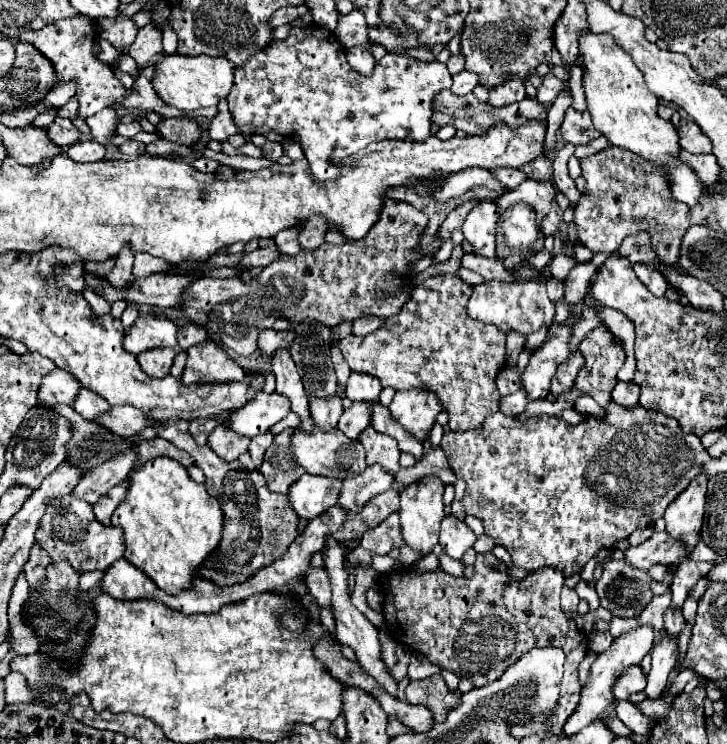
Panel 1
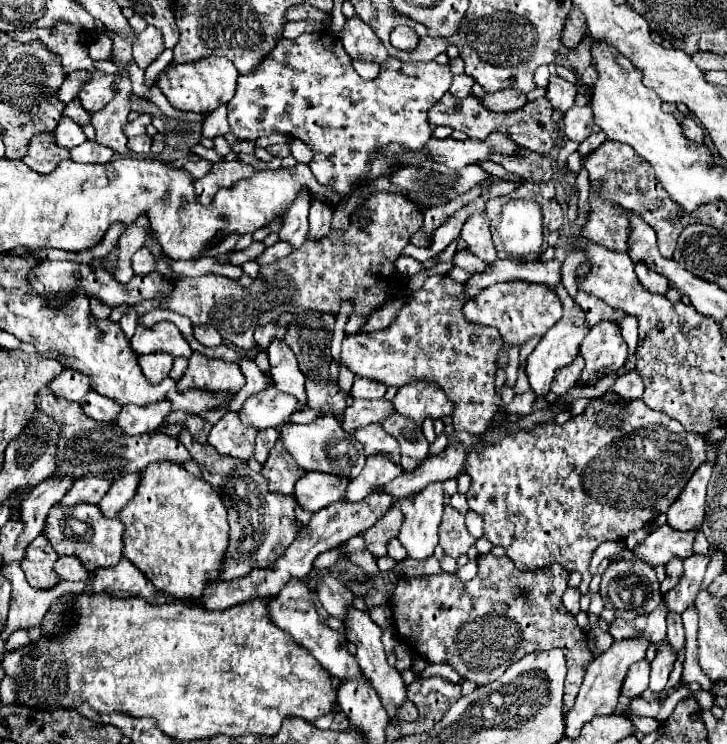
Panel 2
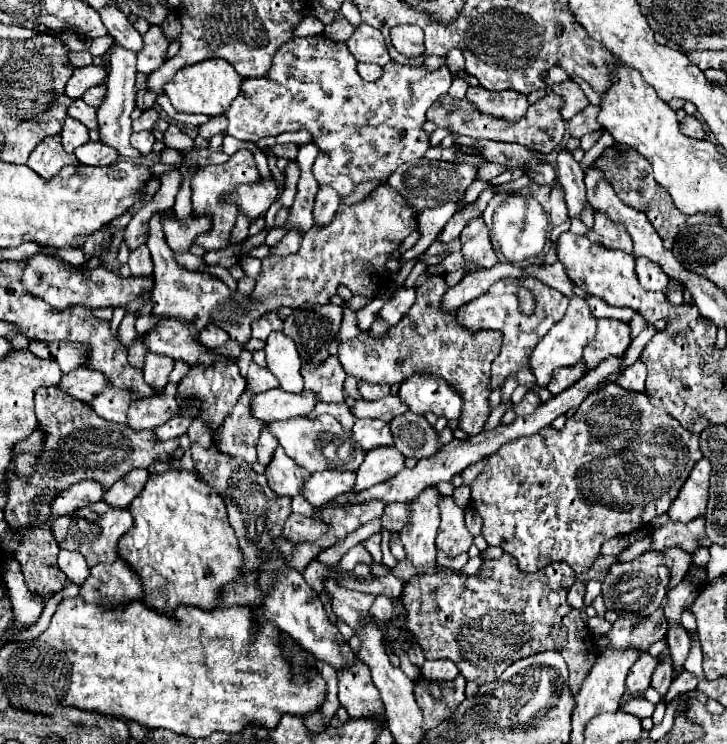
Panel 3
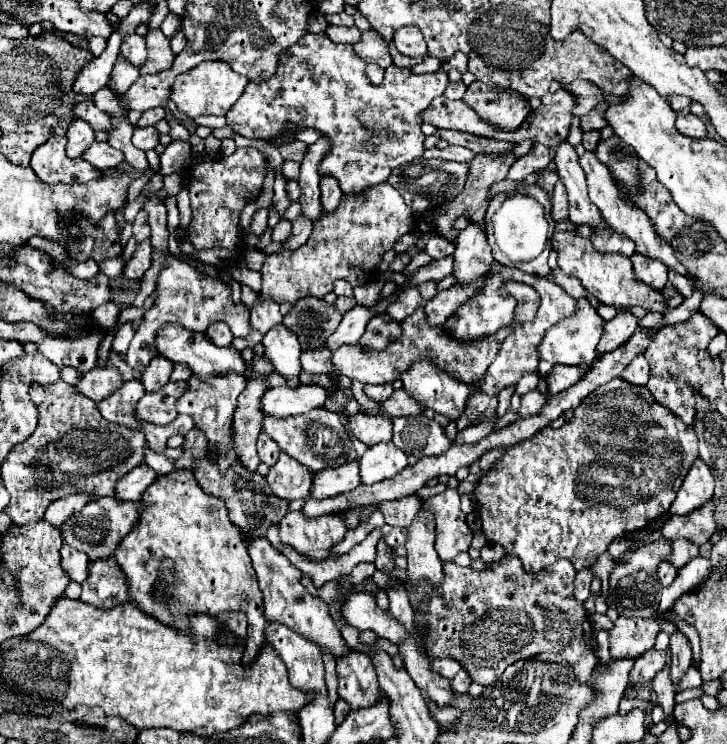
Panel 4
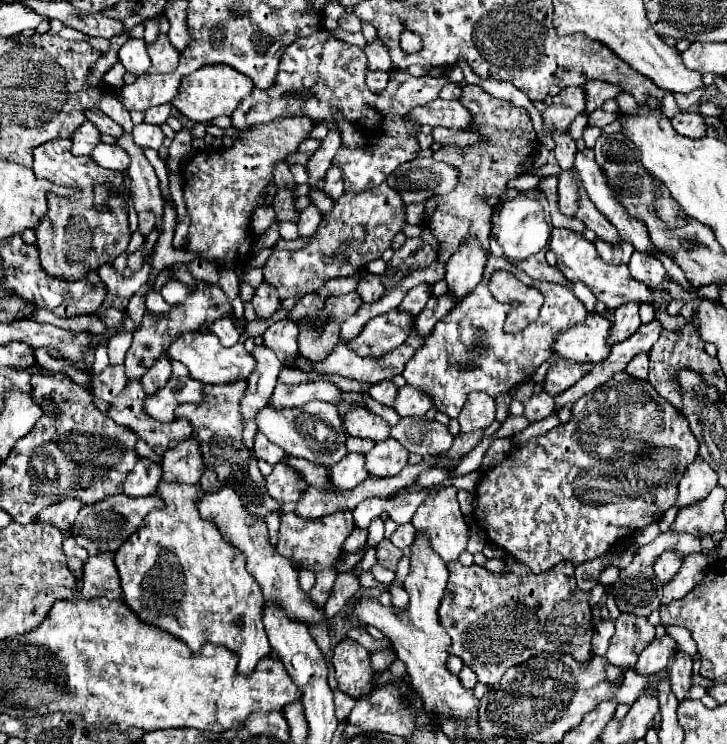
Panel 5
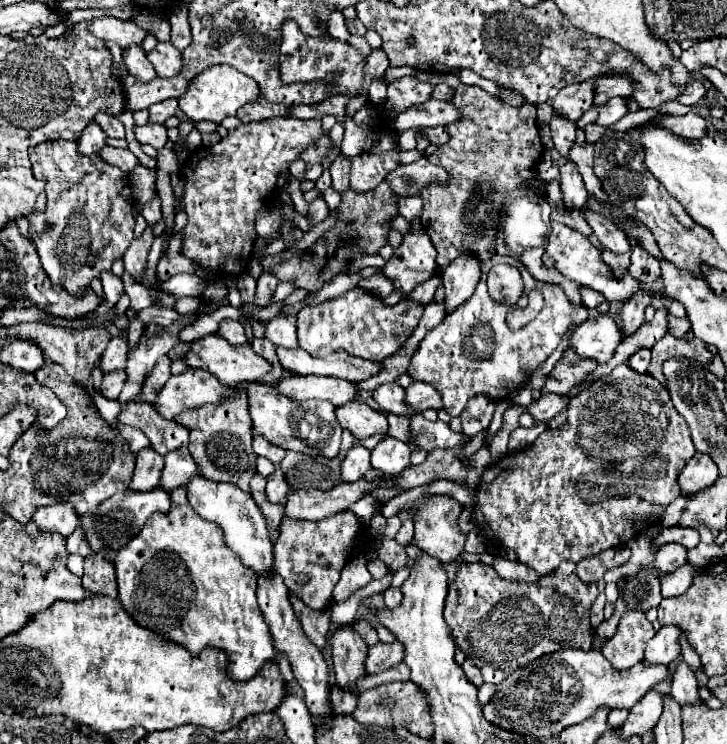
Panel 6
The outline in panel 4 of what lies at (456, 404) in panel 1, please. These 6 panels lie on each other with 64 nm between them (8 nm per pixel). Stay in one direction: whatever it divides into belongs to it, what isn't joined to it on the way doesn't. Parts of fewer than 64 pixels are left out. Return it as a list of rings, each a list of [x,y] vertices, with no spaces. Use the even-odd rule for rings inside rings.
[[[428,282],[428,284],[420,284],[418,288],[422,302],[416,308],[414,314],[410,314],[408,318],[402,320],[404,332],[400,336],[400,340],[394,340],[392,344],[388,344],[384,350],[370,350],[370,348],[362,348],[360,344],[354,346],[342,346],[332,354],[332,362],[338,368],[340,374],[352,378],[352,380],[360,380],[362,384],[388,384],[398,380],[408,368],[412,368],[412,364],[416,364],[420,358],[424,360],[432,360],[436,366],[440,366],[444,372],[448,372],[452,378],[474,386],[478,384],[478,380],[482,380],[486,376],[488,366],[492,364],[496,352],[500,350],[500,340],[504,340],[510,333],[509,327],[500,329],[500,332],[492,334],[492,336],[484,336],[484,340],[474,340],[474,342],[460,342],[456,338],[452,338],[444,326],[432,326],[426,320],[426,312],[424,306],[428,300],[432,300],[436,296],[436,282]]]

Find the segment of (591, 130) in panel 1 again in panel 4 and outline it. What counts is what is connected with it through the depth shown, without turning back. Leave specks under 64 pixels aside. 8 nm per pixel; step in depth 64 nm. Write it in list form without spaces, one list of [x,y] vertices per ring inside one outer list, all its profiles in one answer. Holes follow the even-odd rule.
[[[600,102],[600,104],[596,104],[596,108],[592,108],[592,112],[590,112],[588,116],[582,116],[582,118],[580,118],[580,128],[582,128],[582,132],[602,130],[602,128],[606,126],[606,120],[602,118],[606,108],[608,108],[608,102]]]

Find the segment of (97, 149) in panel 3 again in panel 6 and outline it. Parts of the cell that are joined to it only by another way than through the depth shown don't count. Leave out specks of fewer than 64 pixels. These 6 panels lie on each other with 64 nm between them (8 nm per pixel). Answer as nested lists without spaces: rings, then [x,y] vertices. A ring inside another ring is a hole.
[[[104,146],[102,152],[98,154],[104,162],[122,168],[124,172],[132,172],[138,158],[128,150],[128,148],[112,148],[112,146]]]

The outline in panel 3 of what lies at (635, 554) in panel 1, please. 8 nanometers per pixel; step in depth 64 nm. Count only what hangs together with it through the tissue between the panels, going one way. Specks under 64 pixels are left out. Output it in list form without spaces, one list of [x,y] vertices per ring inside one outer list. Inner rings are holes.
[[[704,518],[692,520],[692,524],[680,524],[680,522],[668,520],[666,524],[662,524],[652,532],[652,542],[648,550],[664,552],[666,548],[678,546],[678,548],[684,548],[684,552],[692,554],[698,550],[698,540],[702,536],[706,536]]]

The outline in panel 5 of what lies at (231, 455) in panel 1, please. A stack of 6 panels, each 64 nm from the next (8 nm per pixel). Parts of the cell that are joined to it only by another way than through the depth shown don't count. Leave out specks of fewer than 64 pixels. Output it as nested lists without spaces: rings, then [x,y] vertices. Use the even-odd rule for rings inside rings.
[[[256,346],[252,352],[254,360],[256,360],[256,372],[252,372],[252,376],[248,376],[248,388],[244,392],[244,398],[240,400],[240,414],[242,414],[242,436],[244,436],[244,446],[250,448],[250,464],[248,464],[248,474],[252,480],[256,480],[258,484],[266,484],[264,476],[258,470],[258,460],[254,456],[254,438],[258,432],[256,426],[256,414],[268,404],[268,396],[272,394],[274,386],[276,386],[276,378],[278,372],[282,370],[280,360],[276,358],[276,354],[262,346]]]

